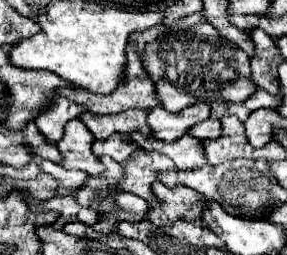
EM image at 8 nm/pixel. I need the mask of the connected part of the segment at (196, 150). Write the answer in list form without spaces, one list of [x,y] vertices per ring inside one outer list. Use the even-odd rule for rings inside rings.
[[[187,134],[187,136],[179,138],[177,142],[163,142],[163,144],[165,146],[161,148],[161,152],[167,154],[169,158],[173,158],[173,162],[179,170],[195,170],[195,168],[207,166],[203,144],[195,136]]]

